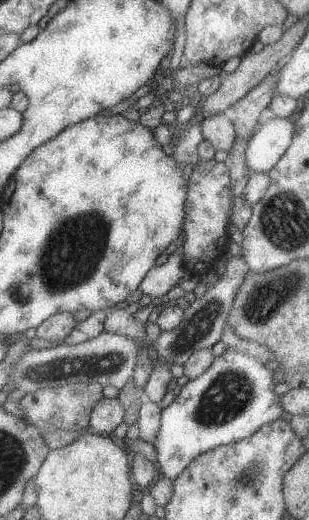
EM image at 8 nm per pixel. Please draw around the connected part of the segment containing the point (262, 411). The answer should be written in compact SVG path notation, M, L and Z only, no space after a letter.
M227 348L222 355L215 357L210 368L207 368L198 378L190 379L173 402L161 410L161 427L157 443L154 445L161 476L172 479L174 482L190 461L200 453L217 446L234 444L258 432L263 424L270 424L280 419L284 407L281 396L275 391L276 385L274 372L266 367L265 362L248 352Z

